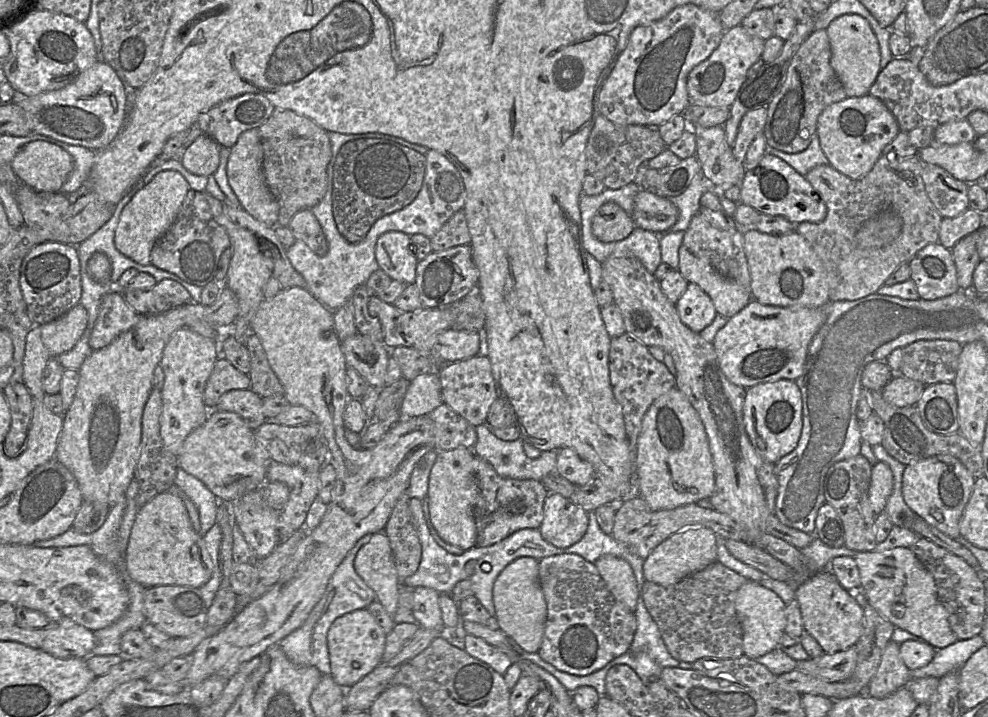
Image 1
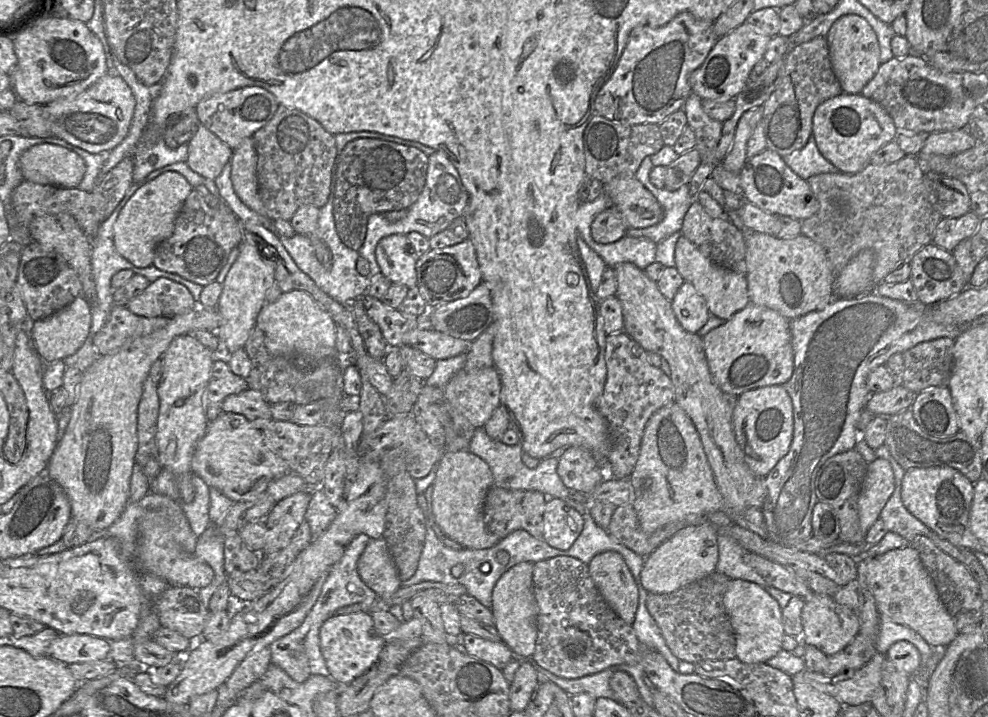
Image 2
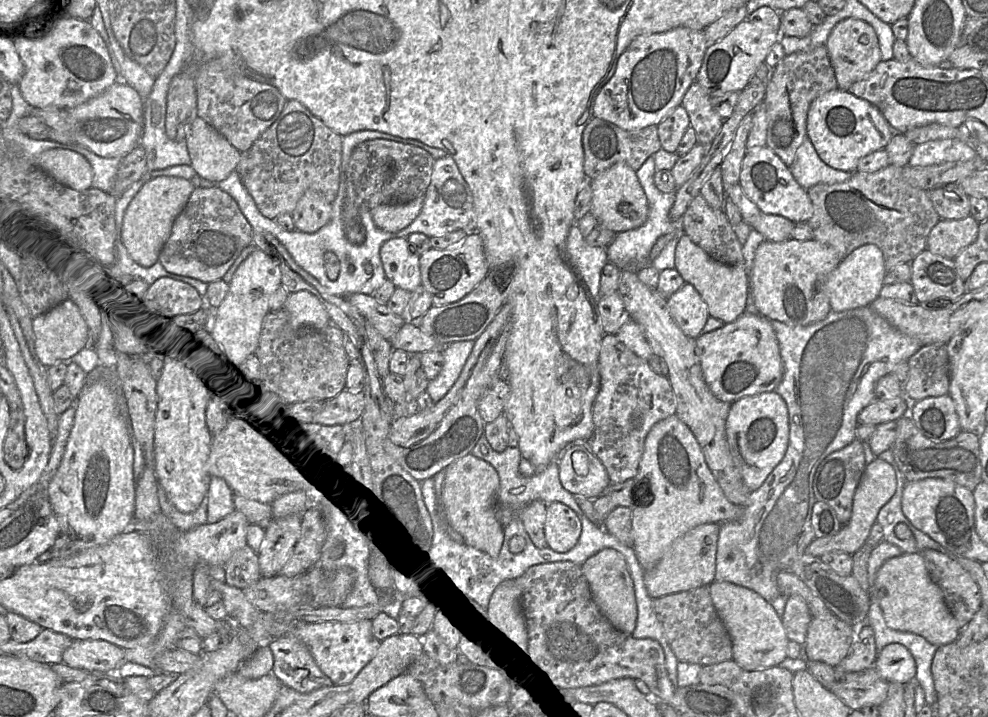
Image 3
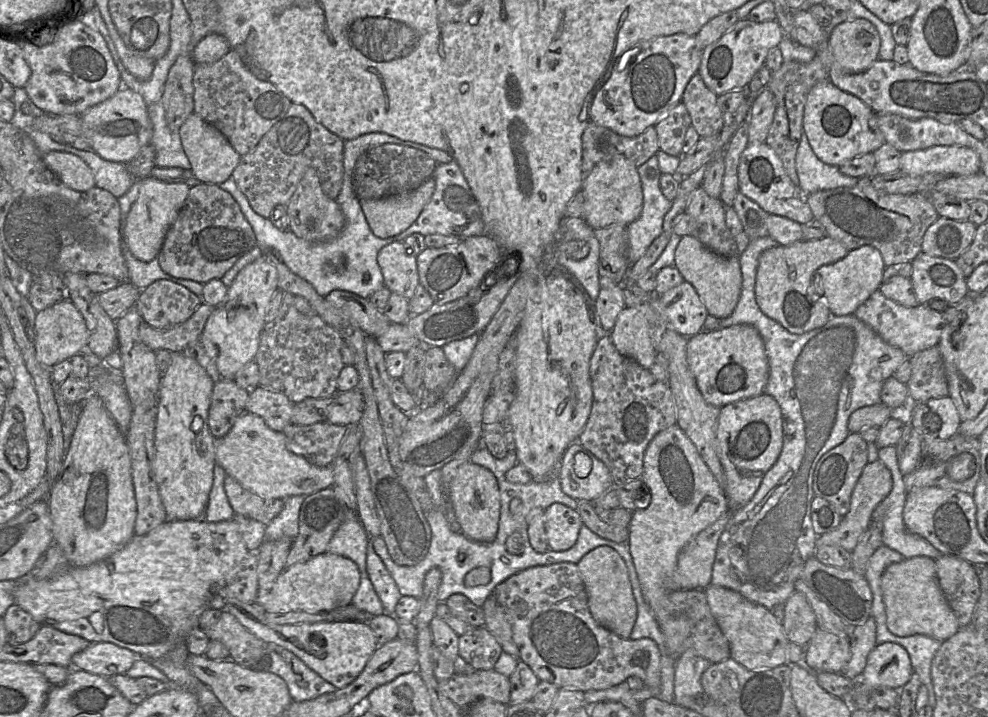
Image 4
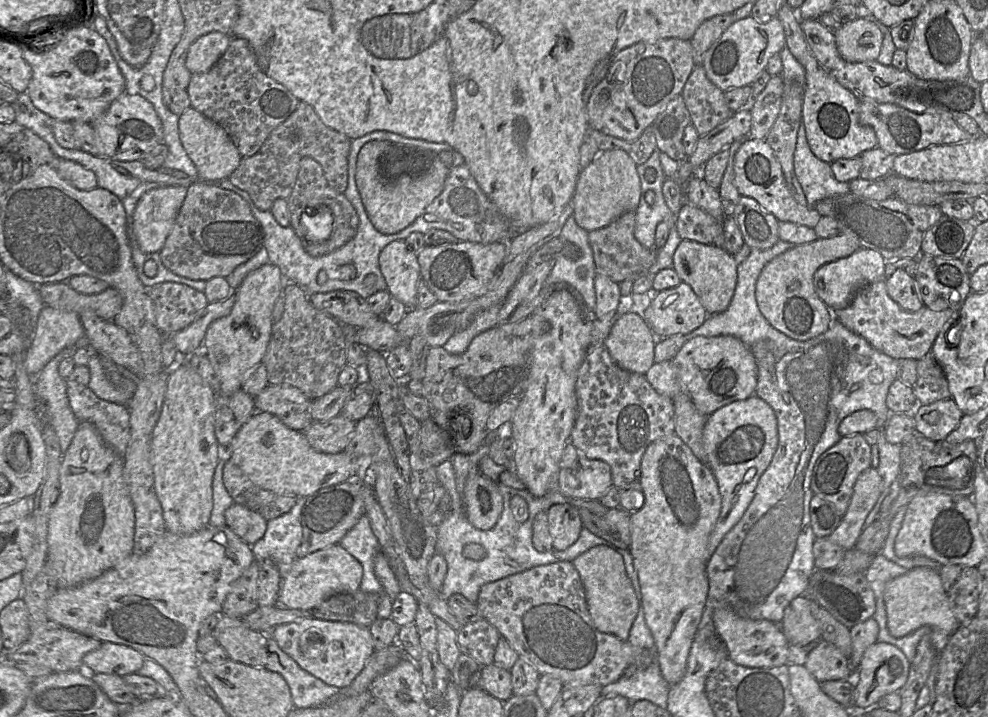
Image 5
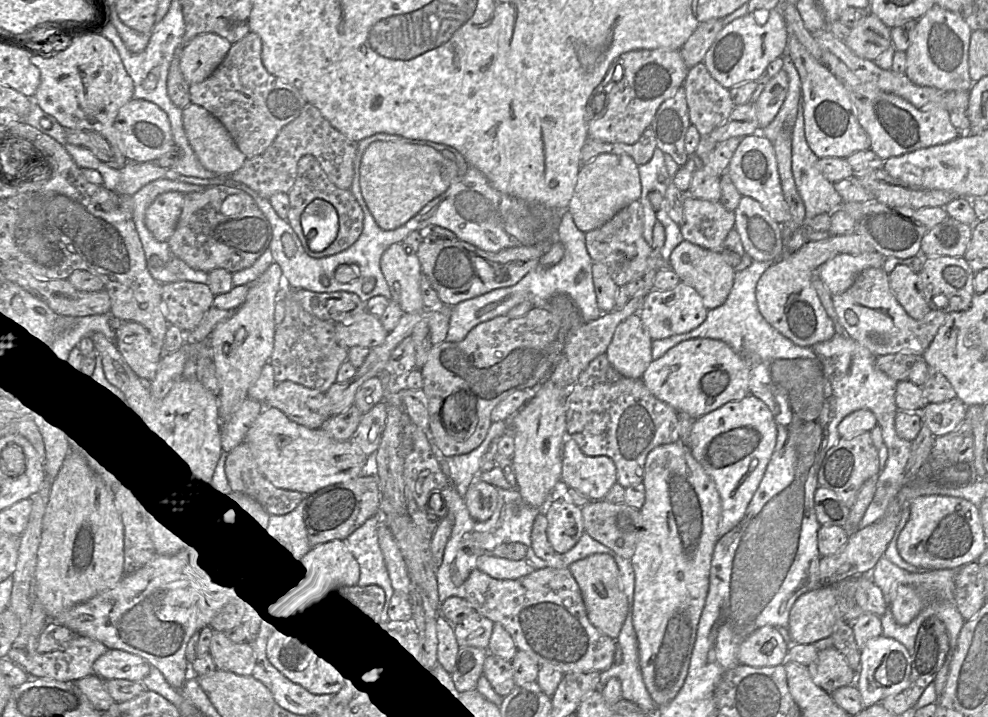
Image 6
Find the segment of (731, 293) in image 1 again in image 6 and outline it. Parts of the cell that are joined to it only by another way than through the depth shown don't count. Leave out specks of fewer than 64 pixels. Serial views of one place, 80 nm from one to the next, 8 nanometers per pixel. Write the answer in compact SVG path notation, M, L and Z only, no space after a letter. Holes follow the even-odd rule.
M684 240L672 251L668 265L678 275L680 282L699 293L708 310L719 307L726 301L736 273L735 268L724 260L720 252L710 251Z

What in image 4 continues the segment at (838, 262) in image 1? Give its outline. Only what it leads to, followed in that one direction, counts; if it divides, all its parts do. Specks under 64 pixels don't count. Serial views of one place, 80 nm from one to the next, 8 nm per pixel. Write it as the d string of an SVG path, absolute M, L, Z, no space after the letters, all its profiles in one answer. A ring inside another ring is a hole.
M869 176L859 178L854 187L820 190L805 197L814 219L824 226L826 236L838 241L849 251L861 246L876 248L885 266L912 262L922 253L926 230L939 218L927 193L885 193L874 188Z

